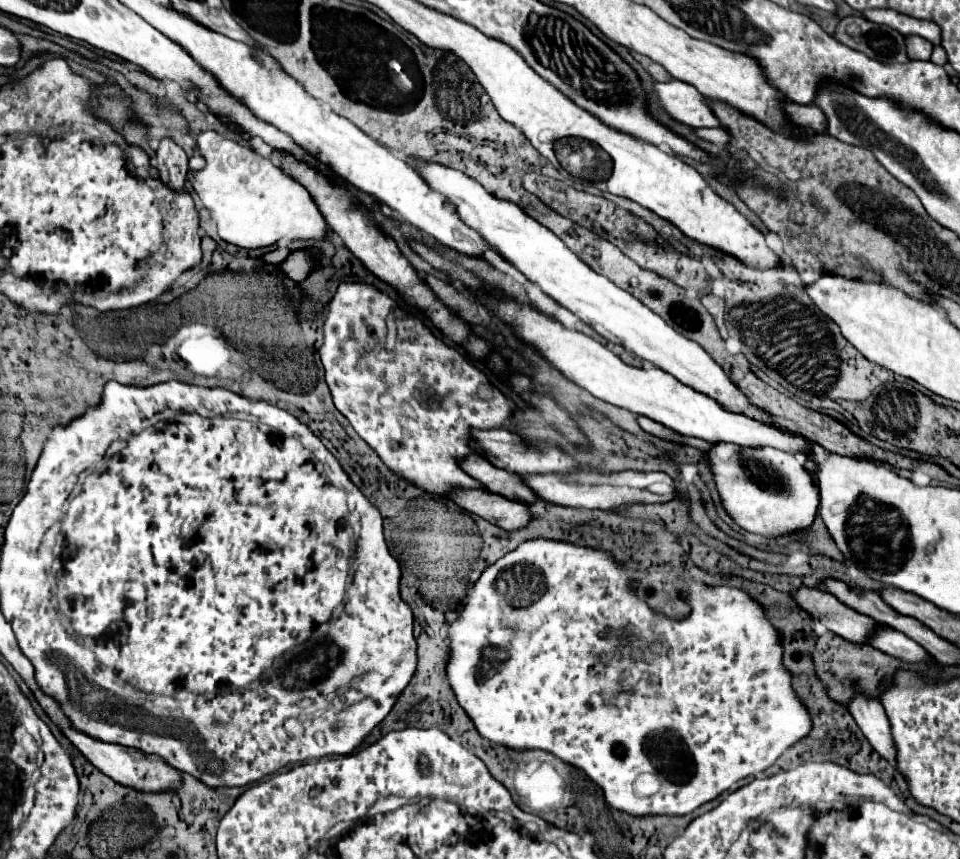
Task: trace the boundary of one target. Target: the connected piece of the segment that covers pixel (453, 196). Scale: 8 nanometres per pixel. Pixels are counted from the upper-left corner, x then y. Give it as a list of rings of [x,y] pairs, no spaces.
[[[415,160],[413,166],[417,168],[417,172],[421,172],[421,176],[425,176],[425,180],[429,180],[429,186],[433,186],[433,190],[441,192],[447,200],[451,200],[457,206],[461,220],[465,220],[469,228],[481,232],[481,236],[485,236],[491,244],[495,244],[499,252],[505,256],[505,260],[509,260],[521,274],[525,274],[527,280],[535,282],[545,294],[549,294],[555,302],[571,310],[585,324],[595,328],[603,338],[623,346],[625,350],[633,350],[643,360],[675,376],[681,384],[691,386],[693,390],[713,398],[727,412],[743,414],[761,424],[769,424],[779,432],[799,434],[779,424],[765,410],[757,408],[697,342],[675,332],[661,316],[657,316],[647,306],[643,306],[635,296],[621,290],[605,276],[593,272],[575,252],[571,252],[563,244],[561,238],[557,238],[551,230],[541,226],[531,216],[527,216],[517,204],[497,200],[481,184],[477,184],[469,176],[453,168],[445,168],[441,164],[429,164],[423,160]]]

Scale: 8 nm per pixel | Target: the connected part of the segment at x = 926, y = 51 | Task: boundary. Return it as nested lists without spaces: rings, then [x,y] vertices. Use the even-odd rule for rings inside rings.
[[[905,36],[905,46],[909,60],[929,60],[933,50],[933,44],[929,44],[921,36]]]

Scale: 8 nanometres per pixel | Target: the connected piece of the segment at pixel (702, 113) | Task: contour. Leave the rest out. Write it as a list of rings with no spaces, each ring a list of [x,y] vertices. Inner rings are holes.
[[[671,80],[655,84],[659,106],[677,122],[693,128],[713,128],[719,124],[717,116],[709,108],[709,100],[701,96],[693,86]]]

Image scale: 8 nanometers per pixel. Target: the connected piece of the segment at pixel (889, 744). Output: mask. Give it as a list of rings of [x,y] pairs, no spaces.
[[[855,696],[853,704],[849,704],[849,712],[855,718],[857,726],[861,728],[863,736],[869,744],[885,758],[895,770],[897,768],[897,748],[891,736],[891,724],[885,714],[885,708],[879,700],[865,700],[865,696]]]

